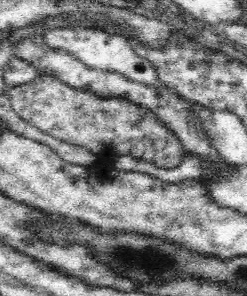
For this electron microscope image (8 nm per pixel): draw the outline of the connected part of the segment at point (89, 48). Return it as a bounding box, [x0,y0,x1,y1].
[43,26,175,93]

